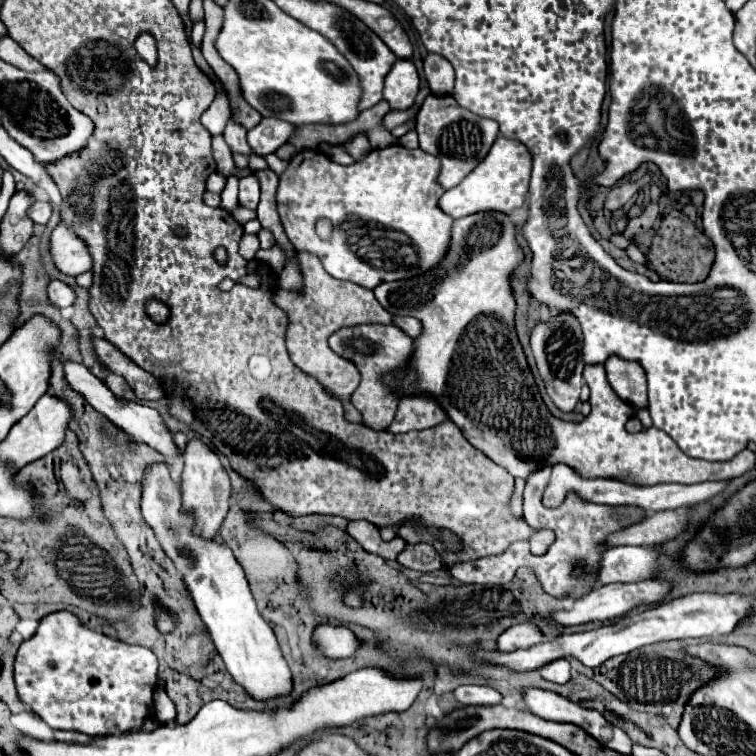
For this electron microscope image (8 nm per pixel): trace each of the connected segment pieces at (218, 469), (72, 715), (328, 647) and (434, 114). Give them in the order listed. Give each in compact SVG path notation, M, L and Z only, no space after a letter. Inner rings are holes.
M191 439L183 451L185 457L185 469L183 469L183 505L193 511L197 521L197 531L203 537L213 537L219 525L223 523L229 503L231 503L231 483L227 477L227 471L223 469L219 457L215 451L211 451L201 439Z
M55 611L45 615L35 635L19 645L15 685L19 699L51 729L69 729L91 737L119 735L139 729L143 719L153 715L157 667L153 651L89 629L71 611Z
M319 623L313 631L313 647L327 659L351 657L363 641L345 625Z
M433 93L427 95L427 99L423 101L419 115L417 115L415 129L419 133L419 147L441 159L439 183L445 189L459 185L483 161L483 157L489 153L499 133L499 127L493 119L485 119L481 115L475 115L459 107L451 95L441 97Z

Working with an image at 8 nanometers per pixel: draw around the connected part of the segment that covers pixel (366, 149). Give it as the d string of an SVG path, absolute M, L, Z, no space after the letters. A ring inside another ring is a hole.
M357 133L353 135L349 141L341 143L339 147L347 149L347 153L357 161L357 159L365 159L367 155L372 151L368 138L363 133Z

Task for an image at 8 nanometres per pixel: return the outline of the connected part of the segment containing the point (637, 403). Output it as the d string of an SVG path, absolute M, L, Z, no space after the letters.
M611 355L605 363L605 371L611 387L623 401L633 407L647 407L647 377L639 363L627 363L627 359Z

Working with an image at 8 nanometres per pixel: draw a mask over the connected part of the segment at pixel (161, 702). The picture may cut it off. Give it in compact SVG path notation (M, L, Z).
M161 687L155 691L155 717L159 719L159 723L175 719L175 705Z

